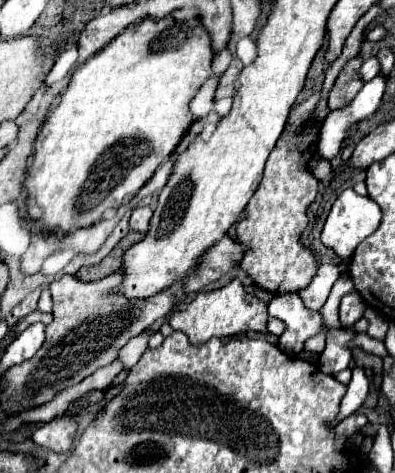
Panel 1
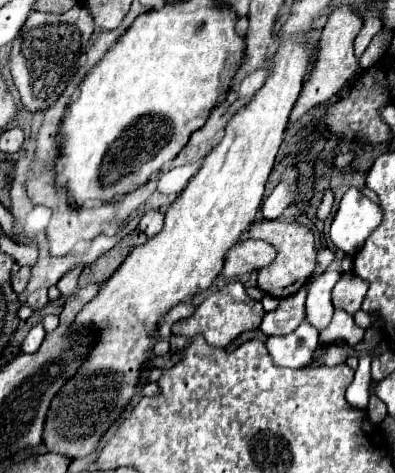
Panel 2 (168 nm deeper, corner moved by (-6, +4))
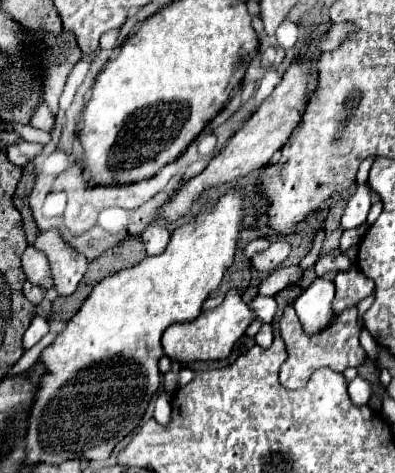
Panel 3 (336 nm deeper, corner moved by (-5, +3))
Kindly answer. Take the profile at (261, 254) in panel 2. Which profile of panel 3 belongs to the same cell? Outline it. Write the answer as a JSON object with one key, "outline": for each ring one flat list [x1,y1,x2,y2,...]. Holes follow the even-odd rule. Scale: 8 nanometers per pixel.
{"outline":[[275,241,275,243,271,243,271,247,267,251,257,253,251,259,251,265,257,271,273,271,289,257,289,253,291,253,291,245,287,241]]}

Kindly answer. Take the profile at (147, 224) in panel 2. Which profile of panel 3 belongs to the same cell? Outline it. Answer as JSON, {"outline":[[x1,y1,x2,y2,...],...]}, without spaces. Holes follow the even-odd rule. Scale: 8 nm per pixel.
{"outline":[[159,223,147,225,147,229,141,235,145,249,147,249,147,255,161,255,169,243,169,237,171,235,163,225,159,225]]}

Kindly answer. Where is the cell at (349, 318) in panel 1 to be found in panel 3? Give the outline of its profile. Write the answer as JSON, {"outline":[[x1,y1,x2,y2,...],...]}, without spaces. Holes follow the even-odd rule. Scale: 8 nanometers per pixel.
{"outline":[[351,267,347,271,339,271,333,279,335,283,335,299,333,299,333,311,341,313,349,307,355,307,361,299,373,293,373,283,369,277,365,277,359,267]]}

